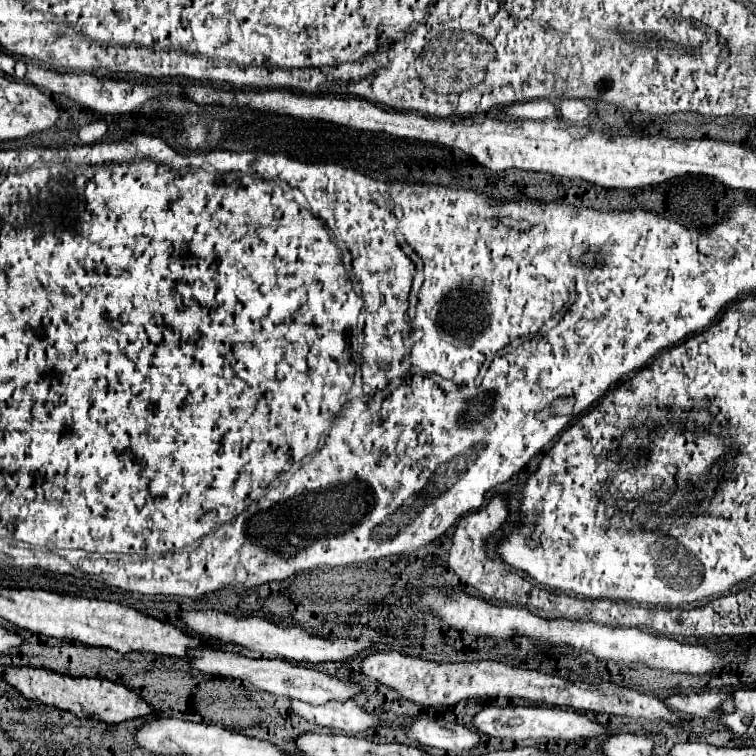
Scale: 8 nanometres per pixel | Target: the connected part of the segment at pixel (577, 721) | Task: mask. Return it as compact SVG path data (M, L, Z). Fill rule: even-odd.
M484 706L474 716L474 728L480 734L496 736L496 738L510 738L510 740L526 740L526 738L564 738L564 740L578 740L602 734L604 728L586 718L584 714L564 710L564 708L548 708L548 706Z

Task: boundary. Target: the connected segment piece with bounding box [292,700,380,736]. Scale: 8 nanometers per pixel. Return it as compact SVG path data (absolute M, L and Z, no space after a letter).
M292 700L292 712L314 722L314 724L318 724L318 726L342 730L350 736L356 736L356 734L364 732L366 728L380 722L376 716L366 714L354 700L326 702L326 704L320 704L320 706L300 702L300 700Z

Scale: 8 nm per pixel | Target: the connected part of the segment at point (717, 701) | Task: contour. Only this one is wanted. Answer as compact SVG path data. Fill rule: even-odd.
M702 692L702 694L674 694L666 698L666 706L684 716L708 716L712 710L722 708L724 712L732 712L732 696L724 692Z

